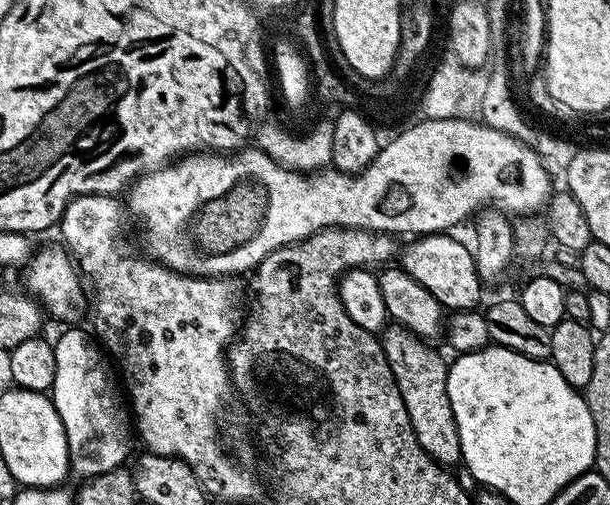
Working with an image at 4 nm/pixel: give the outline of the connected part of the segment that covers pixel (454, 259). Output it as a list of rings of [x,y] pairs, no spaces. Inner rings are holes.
[[[434,233],[414,238],[406,251],[404,248],[399,263],[405,272],[415,277],[419,285],[426,287],[441,302],[442,308],[450,312],[471,311],[478,306],[483,290],[481,278],[477,276],[477,261],[470,248],[468,251],[451,236],[449,233]]]

